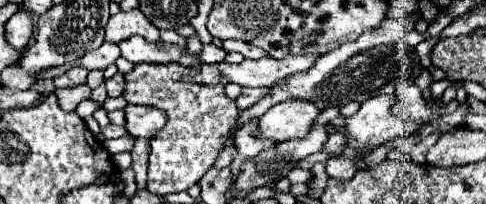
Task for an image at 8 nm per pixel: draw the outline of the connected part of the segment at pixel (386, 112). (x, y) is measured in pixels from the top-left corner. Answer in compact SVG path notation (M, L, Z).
M377 95L361 103L361 109L347 119L347 145L357 149L377 147L397 137L409 137L421 121L401 121L395 111L395 95Z

